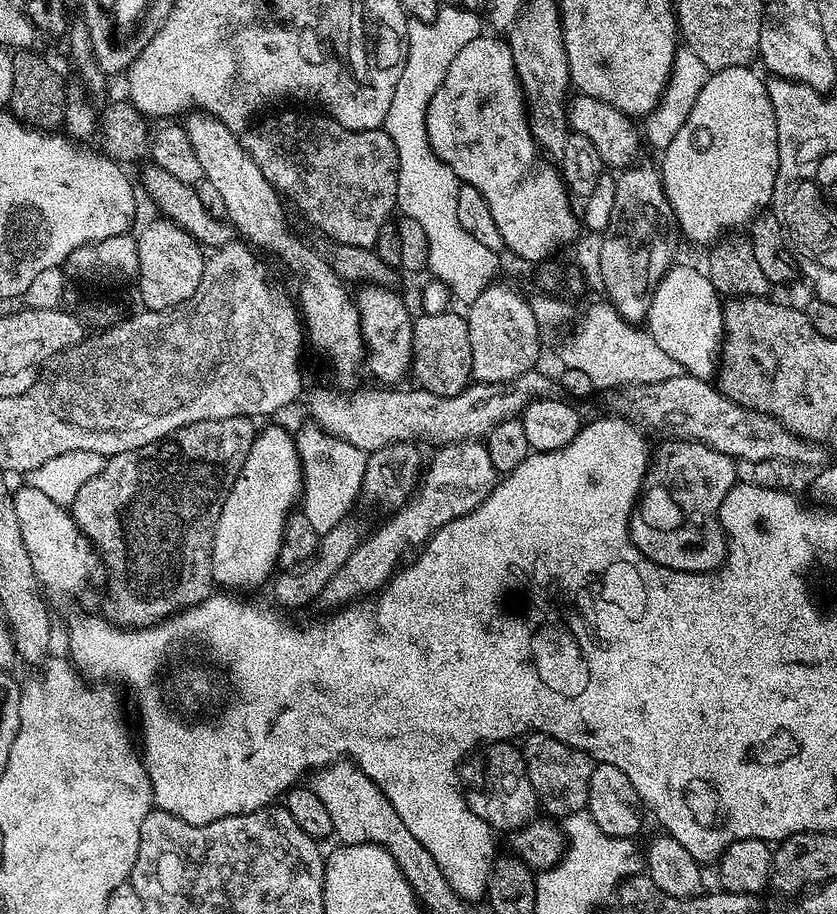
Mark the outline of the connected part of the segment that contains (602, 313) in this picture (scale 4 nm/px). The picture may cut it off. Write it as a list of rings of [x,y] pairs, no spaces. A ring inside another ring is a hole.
[[[606,300],[596,302],[585,310],[578,330],[570,340],[563,344],[560,350],[560,360],[564,368],[585,372],[585,375],[589,376],[593,389],[596,390],[600,388],[607,389],[606,391],[615,390],[629,383],[653,384],[685,375],[684,368],[657,345],[647,329],[622,319],[612,304]]]

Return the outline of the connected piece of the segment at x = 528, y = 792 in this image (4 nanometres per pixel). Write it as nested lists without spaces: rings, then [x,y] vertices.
[[[515,743],[484,744],[475,754],[469,755],[462,765],[462,787],[470,810],[497,833],[516,832],[537,815],[536,791],[528,777],[523,751]]]

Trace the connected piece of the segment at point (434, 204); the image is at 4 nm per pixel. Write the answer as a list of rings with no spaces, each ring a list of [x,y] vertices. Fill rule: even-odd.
[[[445,3],[441,6],[433,20],[409,19],[406,62],[402,70],[402,78],[398,78],[398,86],[394,90],[394,99],[390,102],[390,110],[384,119],[383,129],[390,134],[390,138],[394,138],[394,146],[398,150],[396,203],[399,211],[403,215],[414,218],[414,222],[418,222],[418,226],[422,226],[422,231],[426,233],[427,271],[432,272],[431,275],[435,279],[443,281],[456,300],[471,302],[497,279],[496,271],[500,268],[501,257],[486,246],[482,246],[482,242],[474,242],[474,238],[466,234],[462,222],[458,222],[458,190],[462,181],[456,177],[454,170],[450,170],[448,164],[443,164],[436,157],[426,134],[426,110],[430,106],[430,98],[438,94],[438,86],[442,86],[442,78],[446,78],[446,70],[450,70],[450,62],[454,62],[454,57],[458,55],[458,50],[462,50],[462,46],[474,42],[474,38],[482,35],[480,20],[476,17],[479,15],[471,8],[461,8],[455,3],[452,4]]]

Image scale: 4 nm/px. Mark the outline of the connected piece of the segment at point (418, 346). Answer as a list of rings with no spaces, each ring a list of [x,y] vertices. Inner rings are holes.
[[[454,310],[442,313],[420,314],[412,325],[412,367],[415,383],[430,390],[430,394],[453,396],[467,388],[472,380],[472,359],[470,358],[470,334],[468,321]]]

